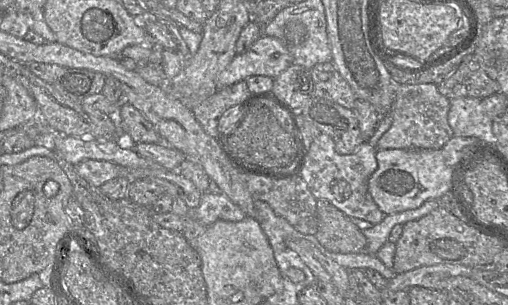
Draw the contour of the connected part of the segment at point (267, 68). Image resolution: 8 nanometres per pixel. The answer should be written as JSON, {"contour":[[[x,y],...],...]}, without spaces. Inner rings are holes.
{"contour":[[[262,35],[251,47],[241,54],[236,54],[227,67],[216,77],[216,90],[245,81],[251,76],[268,76],[276,78],[292,65],[292,58],[283,44],[274,37]]]}

